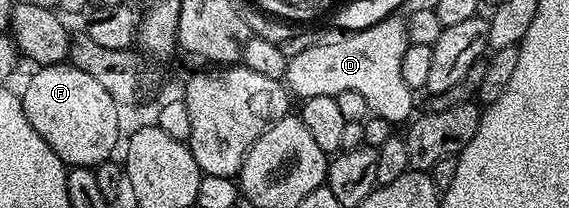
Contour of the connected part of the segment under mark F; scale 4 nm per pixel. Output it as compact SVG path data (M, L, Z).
M71 62L37 67L35 71L22 91L22 99L30 126L42 134L50 150L73 168L95 169L96 165L113 159L112 151L120 140L121 112L114 98L90 74L78 70Z

